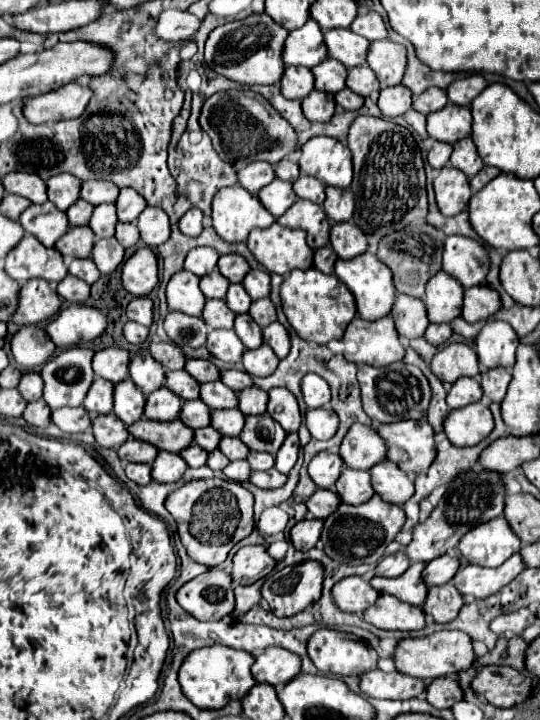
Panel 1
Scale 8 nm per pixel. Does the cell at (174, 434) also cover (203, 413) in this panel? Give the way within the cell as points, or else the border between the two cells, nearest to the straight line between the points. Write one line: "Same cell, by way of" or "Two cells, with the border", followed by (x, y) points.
Two cells, with the border (179, 419), (183, 421), (183, 423), (185, 423), (187, 427), (190, 427), (192, 430), (194, 430)

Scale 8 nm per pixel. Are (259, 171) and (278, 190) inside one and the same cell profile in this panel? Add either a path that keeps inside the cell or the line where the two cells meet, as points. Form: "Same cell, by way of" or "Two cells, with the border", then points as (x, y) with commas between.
Two cells, with the border (257, 195), (261, 192), (261, 189), (263, 189), (263, 187), (270, 185), (276, 178)

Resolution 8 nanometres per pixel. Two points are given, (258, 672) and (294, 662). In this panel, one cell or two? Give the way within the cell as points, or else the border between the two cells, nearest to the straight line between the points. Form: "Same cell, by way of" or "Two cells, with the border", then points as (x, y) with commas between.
Same cell, by way of (274, 666)

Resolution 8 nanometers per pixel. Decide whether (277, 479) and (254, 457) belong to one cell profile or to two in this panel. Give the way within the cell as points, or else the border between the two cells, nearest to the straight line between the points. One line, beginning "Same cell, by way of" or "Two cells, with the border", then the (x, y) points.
Two cells, with the border (252, 471), (259, 472), (260, 470), (274, 468)

